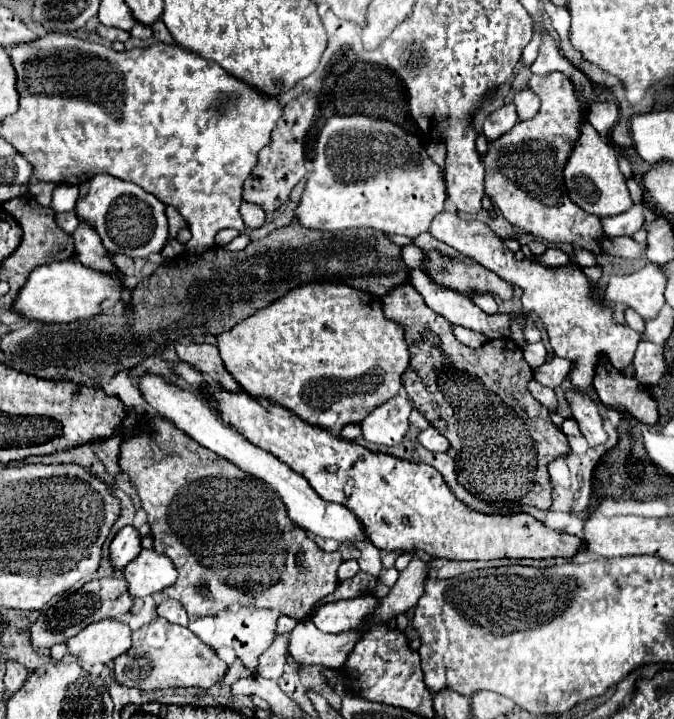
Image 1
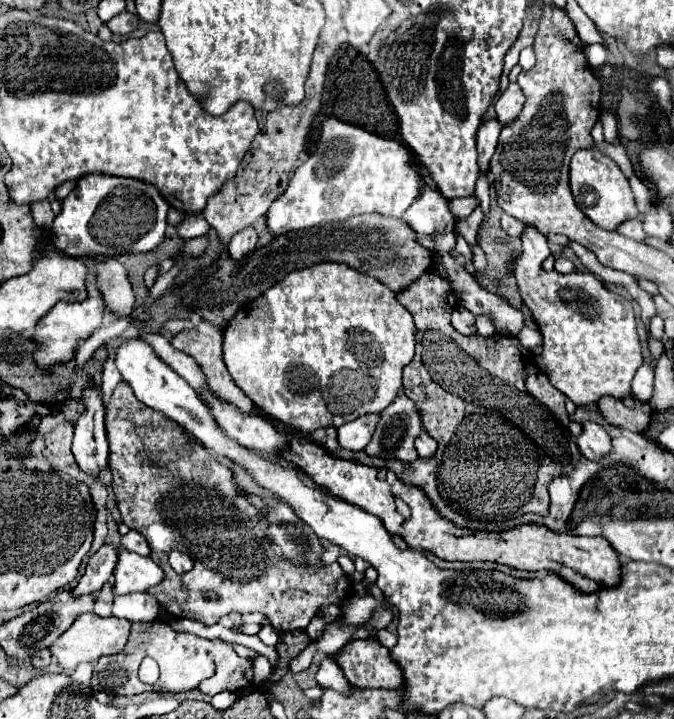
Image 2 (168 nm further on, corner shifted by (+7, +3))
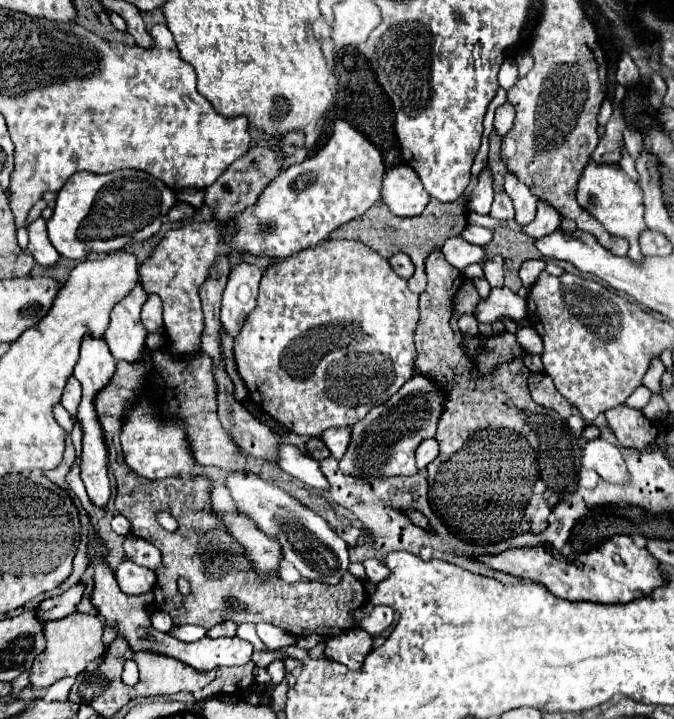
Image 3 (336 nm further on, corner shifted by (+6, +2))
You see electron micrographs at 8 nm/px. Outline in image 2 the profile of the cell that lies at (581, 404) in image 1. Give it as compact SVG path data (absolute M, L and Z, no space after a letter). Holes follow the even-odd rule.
M594 421L584 423L584 431L582 431L582 435L578 437L576 443L578 443L582 455L586 459L590 459L590 461L598 461L598 459L606 457L610 453L610 449L612 449L610 435L606 433L604 427L600 427Z

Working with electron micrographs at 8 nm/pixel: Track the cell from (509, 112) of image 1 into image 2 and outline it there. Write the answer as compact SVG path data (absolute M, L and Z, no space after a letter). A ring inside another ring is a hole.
M494 119L494 121L484 121L478 131L478 167L482 175L490 175L490 159L496 151L500 129L502 125Z

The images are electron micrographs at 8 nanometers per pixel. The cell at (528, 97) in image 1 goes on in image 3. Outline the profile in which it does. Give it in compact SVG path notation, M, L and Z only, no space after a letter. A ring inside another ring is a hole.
M509 102L499 106L495 110L495 130L497 130L497 134L505 136L509 132L509 128L513 126L513 120L515 120L515 108Z

